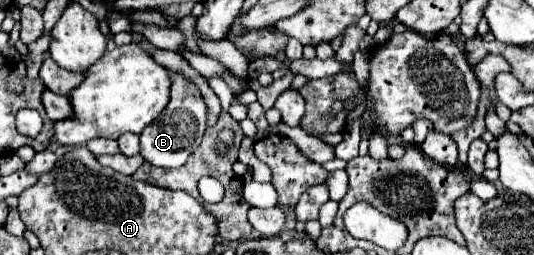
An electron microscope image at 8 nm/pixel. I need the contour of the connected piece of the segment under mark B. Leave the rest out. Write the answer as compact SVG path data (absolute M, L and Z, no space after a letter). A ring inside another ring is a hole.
M169 71L171 77L171 99L167 103L167 109L141 133L141 155L147 163L155 167L179 167L187 161L187 157L199 147L201 135L205 131L205 115L207 107L203 101L203 95L199 93L199 87L185 79L181 73Z

